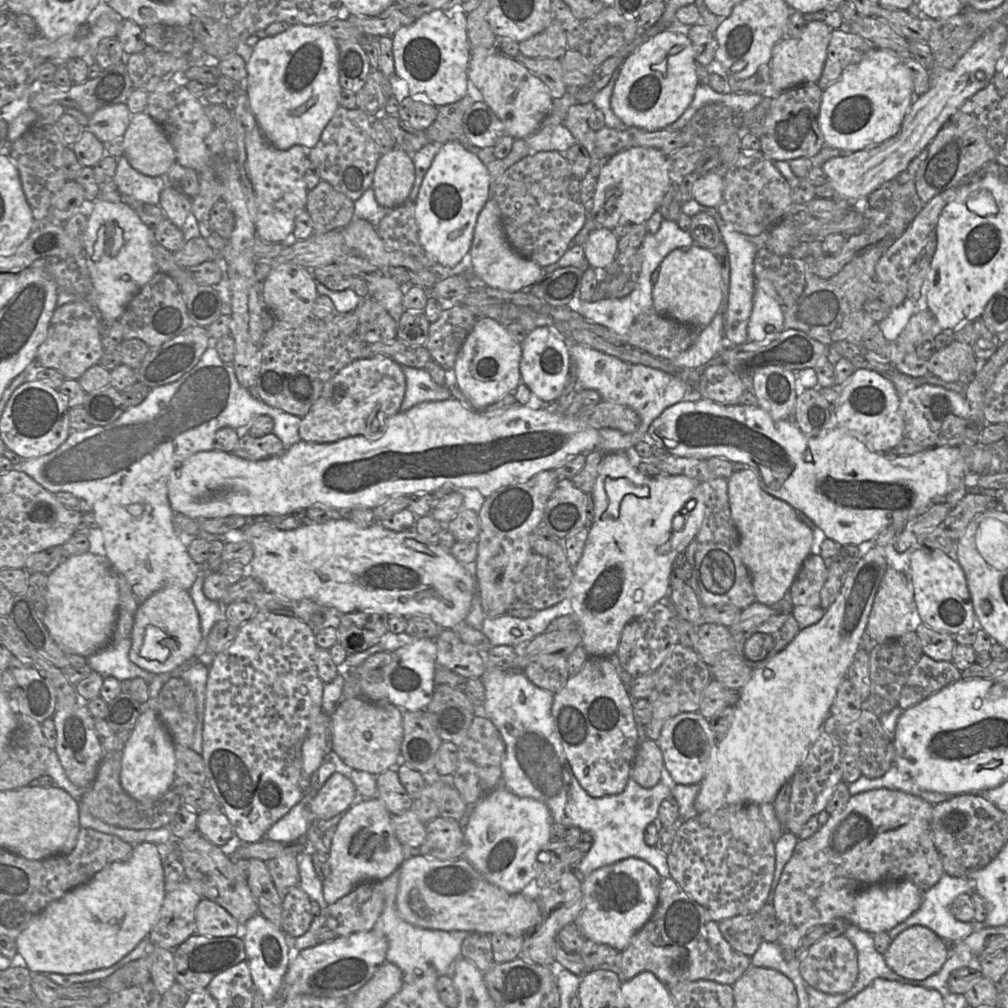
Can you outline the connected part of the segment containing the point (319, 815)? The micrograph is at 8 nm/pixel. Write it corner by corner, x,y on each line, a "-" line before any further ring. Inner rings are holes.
335,771
326,783
308,798
312,820
329,820
346,811
356,800
357,791
351,779

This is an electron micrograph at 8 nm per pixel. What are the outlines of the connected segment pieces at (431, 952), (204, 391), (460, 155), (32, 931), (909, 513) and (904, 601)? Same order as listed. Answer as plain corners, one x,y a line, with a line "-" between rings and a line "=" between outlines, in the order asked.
399,868
380,882
380,887
384,893
384,908
372,929
372,931
385,937
388,941
386,961
399,967
404,976
404,984
413,983
416,978
419,978
429,968
435,969
440,975
450,973
451,976
454,963
462,956
462,942
473,932
424,929
404,921
399,916
396,903
399,882
=
212,342
212,344
203,353
200,360
191,371
173,383
151,389
147,397
139,405
126,409
113,423
106,426
91,426
85,431
71,431
67,439
56,450
40,457
24,459
14,467
14,470
26,473
47,491
53,494
59,492
71,493
80,500
86,501
91,506
91,511
94,513
100,528
100,540
105,550
105,557
114,571
127,581
139,604
143,603
154,593
165,587
178,587
190,592
194,581
204,569
203,566
192,560
187,549
187,539
185,539
176,530
173,523
173,515
175,512
173,511
168,499
167,486
168,478
172,470
191,455
201,451
212,450
214,435
223,427
231,427
240,431
240,437
246,433
248,434
245,426
247,426
255,417
259,415
266,414
272,417
274,421
273,433
282,441
285,450
301,440
298,432
301,418
289,414
281,409
269,406
254,395
251,390
243,387
237,380
232,363
225,363
220,359
213,343
214,342
=
458,142
442,144
416,200
415,219
423,251
445,267
458,265
470,251
477,218
490,197
490,176
481,160
=
143,842
133,846
130,856
123,861
116,861
96,873
84,884
70,890
60,899
48,904
42,909
27,925
27,927
15,939
17,953
20,954
27,964
31,973
59,973
59,974
81,974
95,970
105,969
119,962
129,954
146,936
149,936
153,927
157,923
160,910
166,895
165,877
161,860
161,852
154,843
=
709,399
682,400
666,408
649,426
648,434
668,453
699,459
722,457
747,464
759,476
763,490
805,514
829,539
839,545
854,544
876,537
894,522
906,522
935,502
944,502
954,477
970,472
970,452
956,446
925,448
915,455
887,458
871,452
845,429
836,426
823,437
807,437
788,419
774,420
758,406
723,405
=
888,567
877,590
866,628
866,634
876,644
886,643
908,632
916,631
921,622
910,579
893,567

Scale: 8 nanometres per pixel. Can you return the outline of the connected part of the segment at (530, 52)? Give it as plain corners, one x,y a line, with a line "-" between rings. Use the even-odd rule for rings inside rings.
554,19
546,29
519,43
521,55
528,58
560,59
567,50
565,32

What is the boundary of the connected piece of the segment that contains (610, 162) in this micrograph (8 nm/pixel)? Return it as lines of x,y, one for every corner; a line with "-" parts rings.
636,146
614,154
602,166
592,197
595,228
613,230
622,223
646,223
658,210
672,182
668,158
656,148

